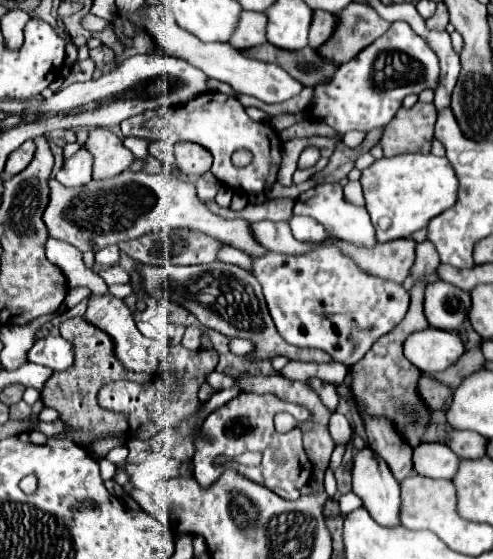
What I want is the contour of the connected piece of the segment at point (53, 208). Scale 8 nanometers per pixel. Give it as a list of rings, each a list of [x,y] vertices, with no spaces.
[[[125,170],[115,178],[93,178],[89,184],[77,188],[65,188],[55,178],[51,178],[49,186],[51,202],[45,210],[45,224],[49,228],[49,236],[65,240],[77,246],[81,252],[97,252],[109,244],[139,238],[141,234],[157,230],[165,224],[171,228],[197,228],[201,232],[213,234],[215,238],[243,250],[253,258],[257,258],[257,254],[267,252],[251,236],[247,220],[219,218],[205,206],[203,200],[199,200],[195,182],[183,182],[167,172],[143,174]]]

